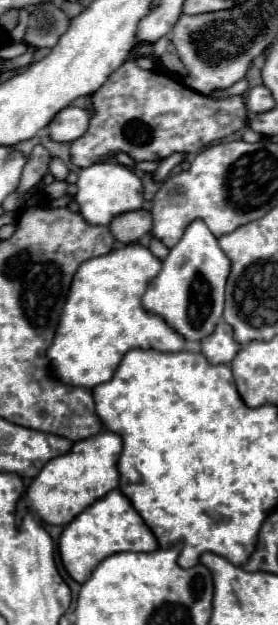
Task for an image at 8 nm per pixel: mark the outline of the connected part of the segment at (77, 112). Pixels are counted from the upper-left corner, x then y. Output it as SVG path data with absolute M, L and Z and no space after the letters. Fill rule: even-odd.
M65 107L55 115L55 119L49 123L49 135L53 141L59 143L71 143L79 139L91 121L91 111L81 107Z

